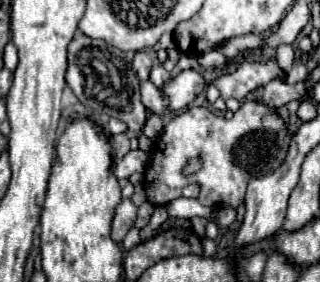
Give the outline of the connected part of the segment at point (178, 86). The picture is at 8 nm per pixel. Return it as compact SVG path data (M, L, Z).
M162 65L153 67L150 72L150 81L170 101L168 111L186 109L196 99L196 95L206 87L206 81L198 71L186 69L178 77L170 77L170 73Z

